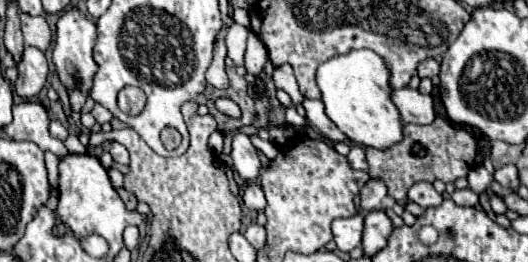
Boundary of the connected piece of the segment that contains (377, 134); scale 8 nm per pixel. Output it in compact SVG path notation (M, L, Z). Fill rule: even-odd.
M359 49L347 55L337 55L317 67L317 87L325 105L327 117L355 143L387 149L401 141L401 117L391 103L389 69L383 59L369 51Z

